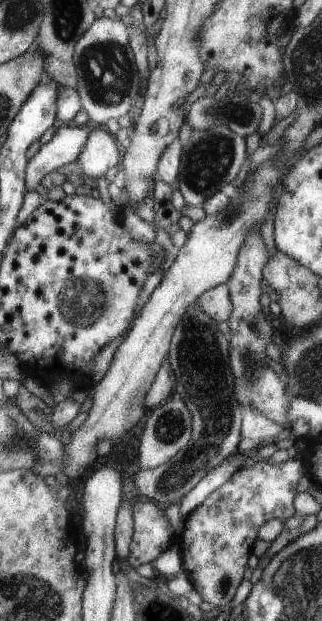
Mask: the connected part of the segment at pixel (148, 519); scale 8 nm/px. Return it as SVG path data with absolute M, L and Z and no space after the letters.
M137 498L132 503L132 536L126 563L132 568L152 562L171 539L171 525L153 501Z

